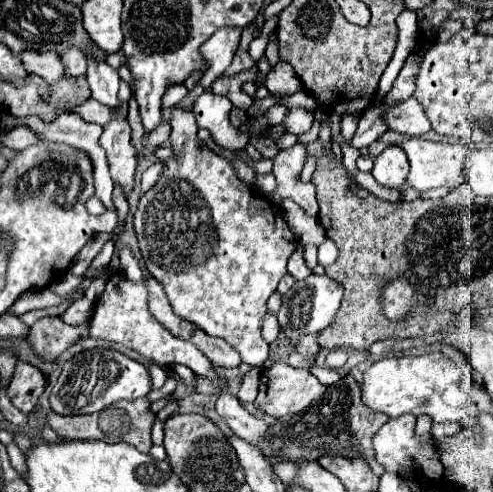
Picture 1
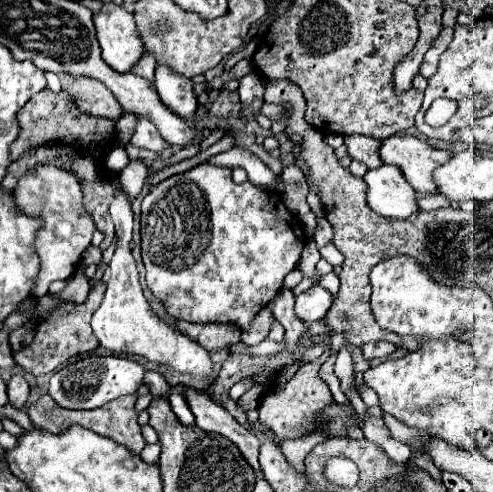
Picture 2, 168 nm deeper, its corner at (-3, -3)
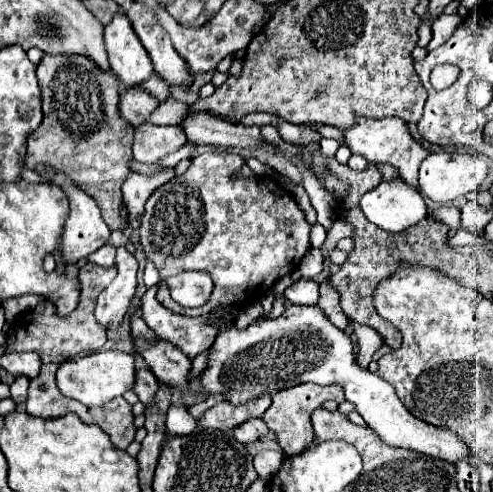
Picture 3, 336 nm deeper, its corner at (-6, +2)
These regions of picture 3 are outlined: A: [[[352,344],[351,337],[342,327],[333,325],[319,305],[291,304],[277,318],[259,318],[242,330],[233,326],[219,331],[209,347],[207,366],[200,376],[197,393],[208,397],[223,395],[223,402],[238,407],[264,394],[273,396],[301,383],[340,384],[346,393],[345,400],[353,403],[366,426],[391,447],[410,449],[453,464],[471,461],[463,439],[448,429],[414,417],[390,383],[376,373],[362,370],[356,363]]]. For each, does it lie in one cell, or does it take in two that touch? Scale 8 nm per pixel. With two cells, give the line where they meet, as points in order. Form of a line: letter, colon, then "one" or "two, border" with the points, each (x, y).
A: one

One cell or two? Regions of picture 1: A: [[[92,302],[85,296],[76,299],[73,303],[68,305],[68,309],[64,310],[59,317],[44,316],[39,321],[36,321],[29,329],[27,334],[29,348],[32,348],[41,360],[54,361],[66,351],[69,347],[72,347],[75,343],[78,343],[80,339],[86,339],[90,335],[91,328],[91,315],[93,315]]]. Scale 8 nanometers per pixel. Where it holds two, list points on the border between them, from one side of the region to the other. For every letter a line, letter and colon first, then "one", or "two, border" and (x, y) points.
A: two, border (59, 316), (70, 325), (89, 321)

